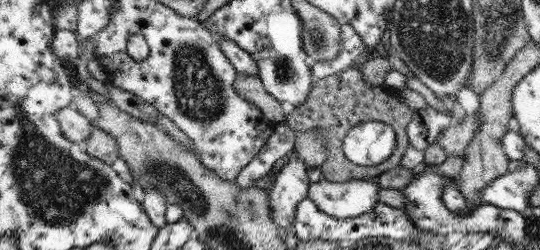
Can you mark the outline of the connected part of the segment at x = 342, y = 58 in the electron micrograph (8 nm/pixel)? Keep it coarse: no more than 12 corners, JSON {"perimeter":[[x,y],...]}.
{"perimeter":[[341,28],[334,60],[315,62],[315,79],[335,74],[369,55],[359,34]]}

